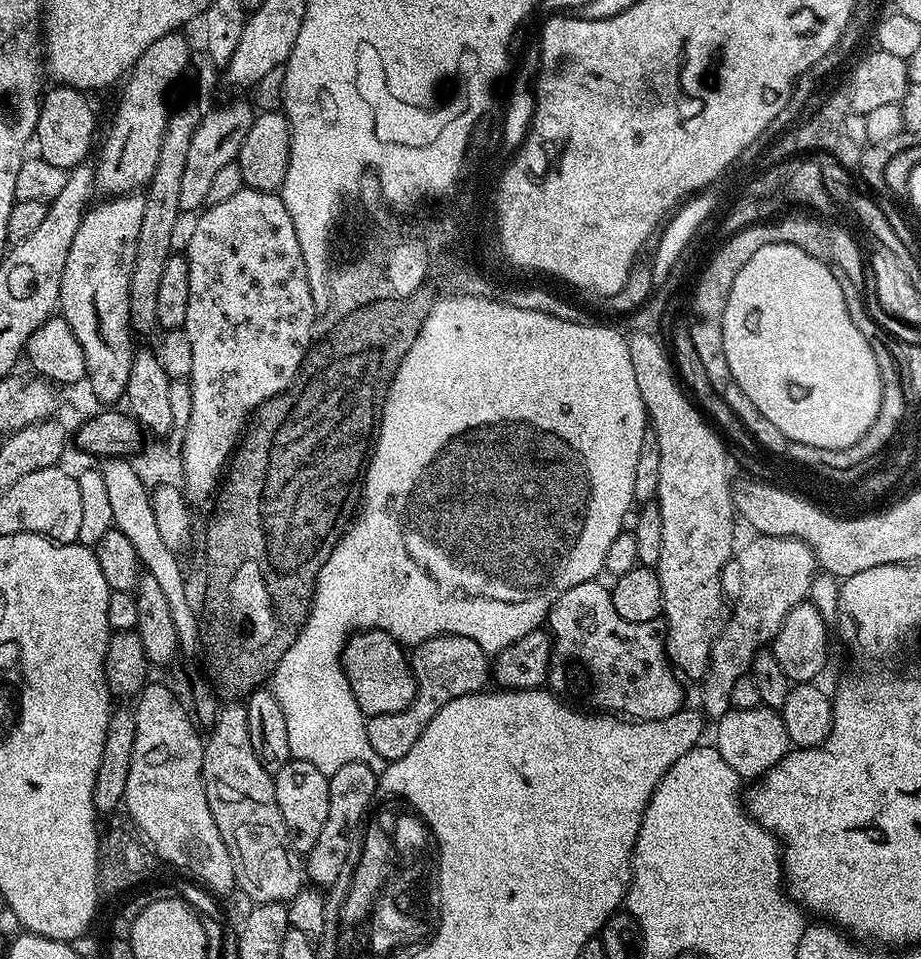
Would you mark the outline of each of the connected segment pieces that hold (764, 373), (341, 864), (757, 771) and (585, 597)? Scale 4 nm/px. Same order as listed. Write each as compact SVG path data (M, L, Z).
M789 244L762 246L762 250L758 250L758 254L754 254L754 258L750 258L750 262L742 266L742 270L738 270L738 278L734 278L734 286L730 286L730 298L726 298L726 315L722 318L722 342L726 342L726 362L730 362L730 374L734 383L746 392L757 410L774 426L778 426L789 441L825 447L828 450L842 450L854 446L872 427L876 426L880 408L883 406L884 386L878 362L875 361L874 350L871 349L870 342L862 336L861 331L854 326L846 310L846 298L842 294L842 286L838 282L835 271L818 258L806 254L806 250Z
M349 762L347 766L334 770L334 774L328 777L330 810L326 814L326 823L322 825L318 842L314 842L314 846L306 854L306 876L313 885L332 884L343 874L344 867L346 872L349 867L348 855L352 852L352 835L363 822L364 815L373 807L377 779L378 773L362 762Z
M733 706L725 716L715 721L716 740L714 747L722 754L724 761L729 764L741 778L763 777L790 750L790 741L786 734L784 719L775 708L755 706L756 708L739 708Z
M587 580L557 598L546 621L550 633L550 644L554 649L554 660L560 663L560 680L577 696L588 699L593 709L607 710L612 714L623 714L633 721L668 720L685 707L685 685L678 679L666 651L666 636L656 629L655 623L626 622L618 618L614 610L612 593L596 580Z

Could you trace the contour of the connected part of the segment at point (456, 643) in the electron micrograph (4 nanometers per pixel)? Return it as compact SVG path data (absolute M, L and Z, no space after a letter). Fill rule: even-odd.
M431 636L415 645L410 652L412 673L416 676L416 697L406 710L398 714L378 714L367 717L366 738L370 738L370 746L374 746L374 754L378 754L385 762L402 758L410 751L410 746L422 738L430 718L459 696L481 691L490 680L489 653L474 642L474 638L465 636Z

